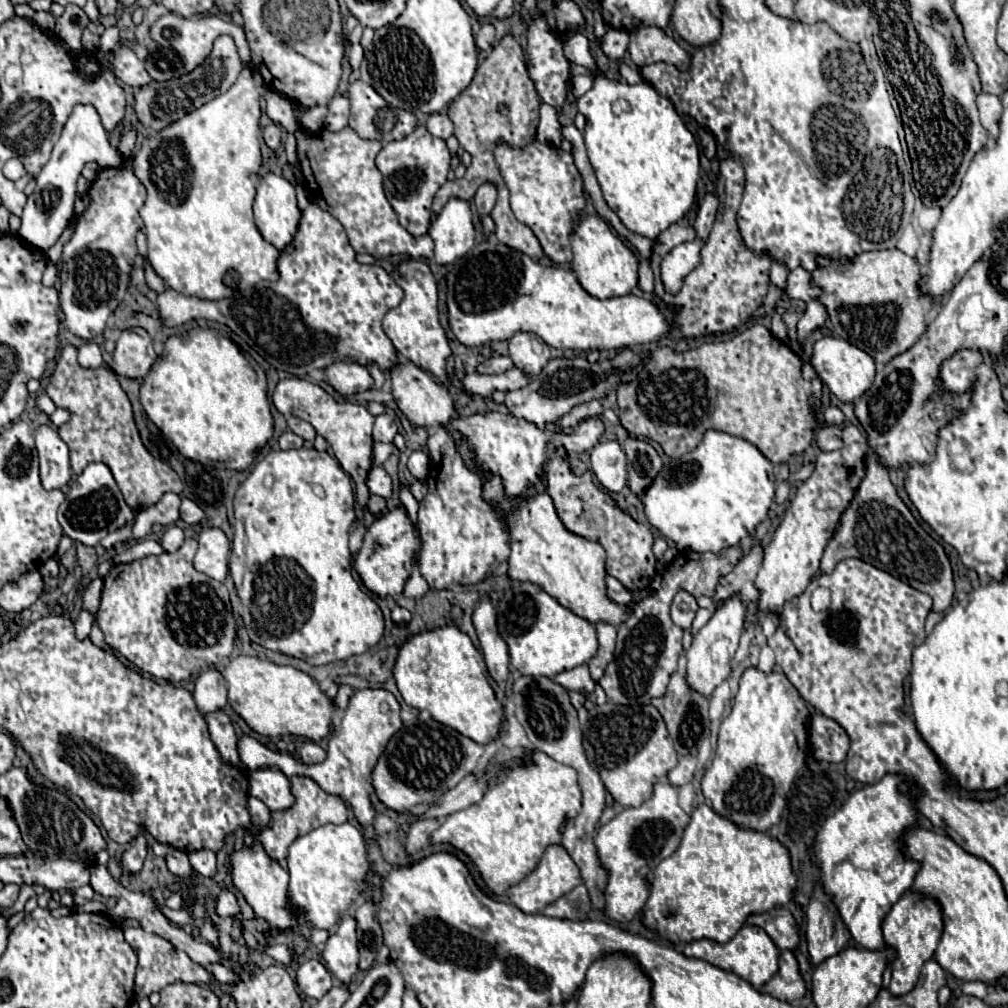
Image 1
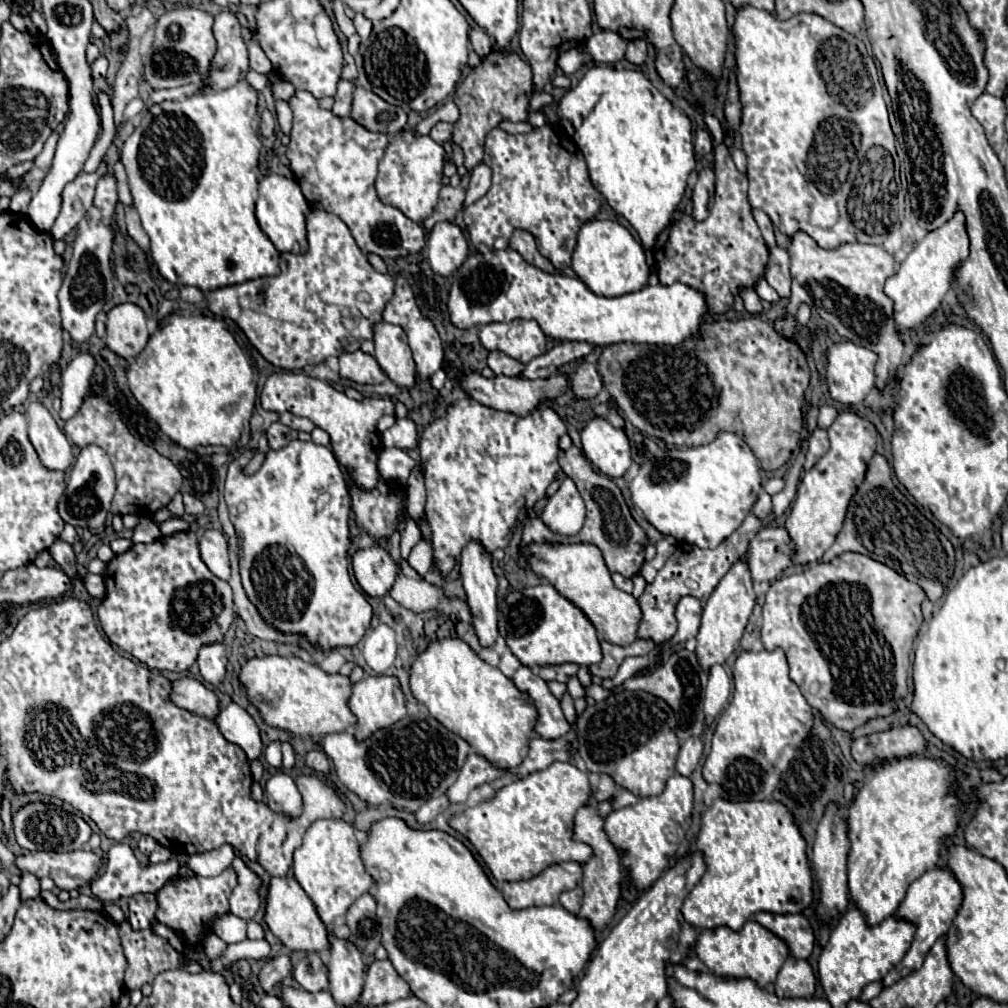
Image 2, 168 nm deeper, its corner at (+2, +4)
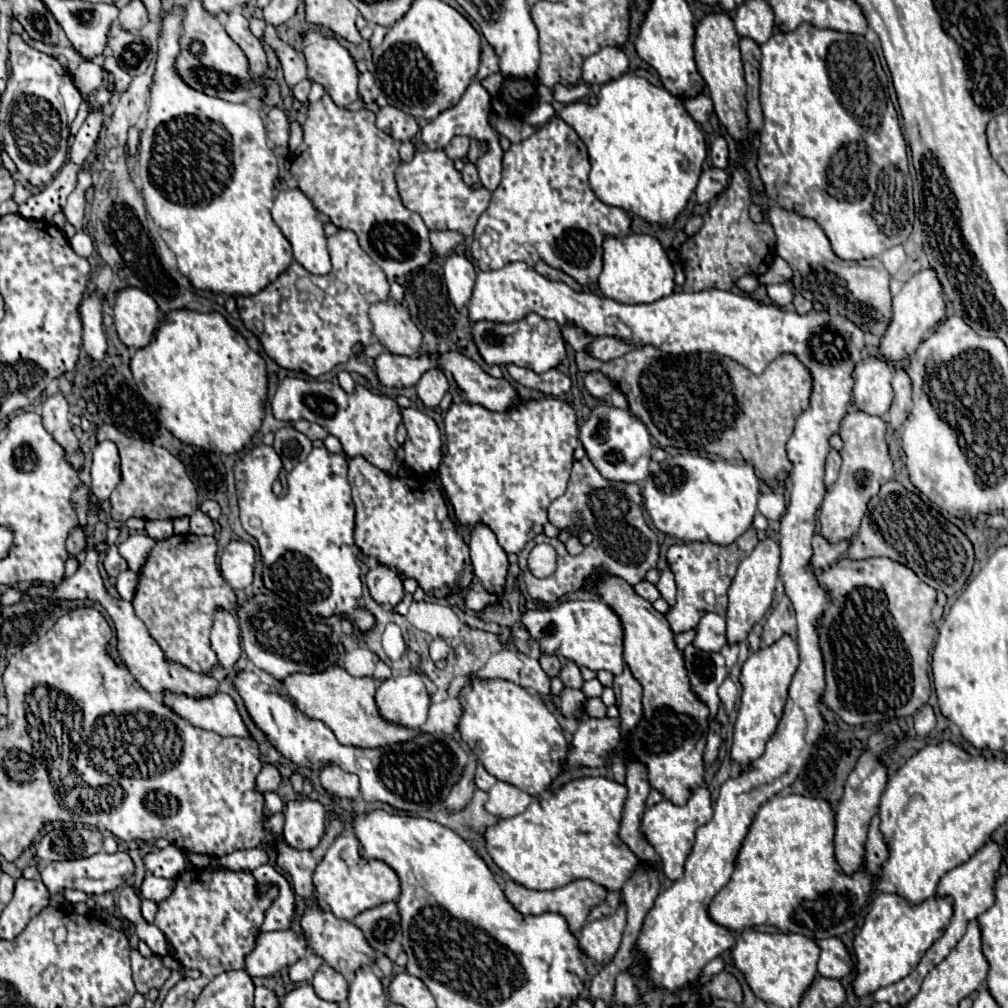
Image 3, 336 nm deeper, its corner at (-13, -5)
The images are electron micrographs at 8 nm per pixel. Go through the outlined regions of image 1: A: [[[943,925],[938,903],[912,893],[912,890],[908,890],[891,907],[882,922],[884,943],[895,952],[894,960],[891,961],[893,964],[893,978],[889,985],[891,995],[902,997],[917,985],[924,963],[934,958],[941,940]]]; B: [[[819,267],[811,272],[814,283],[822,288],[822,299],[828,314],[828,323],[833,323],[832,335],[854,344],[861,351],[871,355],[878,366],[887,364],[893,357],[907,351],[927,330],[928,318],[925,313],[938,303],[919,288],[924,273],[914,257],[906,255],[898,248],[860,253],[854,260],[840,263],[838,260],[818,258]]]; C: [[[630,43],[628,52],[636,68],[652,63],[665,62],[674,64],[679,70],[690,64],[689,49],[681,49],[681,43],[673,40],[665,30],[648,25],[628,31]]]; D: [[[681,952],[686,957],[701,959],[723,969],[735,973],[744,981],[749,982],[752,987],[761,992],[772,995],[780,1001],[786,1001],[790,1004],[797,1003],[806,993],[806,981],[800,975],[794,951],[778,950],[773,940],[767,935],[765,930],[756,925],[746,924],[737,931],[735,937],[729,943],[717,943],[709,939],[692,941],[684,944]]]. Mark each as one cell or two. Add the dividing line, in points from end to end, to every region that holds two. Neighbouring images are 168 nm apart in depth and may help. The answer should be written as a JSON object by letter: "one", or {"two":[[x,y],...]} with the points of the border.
{"A":"one","B":"one","C":"one","D":{"two":[[780,951],[777,958],[777,969],[760,987],[761,989]]}}

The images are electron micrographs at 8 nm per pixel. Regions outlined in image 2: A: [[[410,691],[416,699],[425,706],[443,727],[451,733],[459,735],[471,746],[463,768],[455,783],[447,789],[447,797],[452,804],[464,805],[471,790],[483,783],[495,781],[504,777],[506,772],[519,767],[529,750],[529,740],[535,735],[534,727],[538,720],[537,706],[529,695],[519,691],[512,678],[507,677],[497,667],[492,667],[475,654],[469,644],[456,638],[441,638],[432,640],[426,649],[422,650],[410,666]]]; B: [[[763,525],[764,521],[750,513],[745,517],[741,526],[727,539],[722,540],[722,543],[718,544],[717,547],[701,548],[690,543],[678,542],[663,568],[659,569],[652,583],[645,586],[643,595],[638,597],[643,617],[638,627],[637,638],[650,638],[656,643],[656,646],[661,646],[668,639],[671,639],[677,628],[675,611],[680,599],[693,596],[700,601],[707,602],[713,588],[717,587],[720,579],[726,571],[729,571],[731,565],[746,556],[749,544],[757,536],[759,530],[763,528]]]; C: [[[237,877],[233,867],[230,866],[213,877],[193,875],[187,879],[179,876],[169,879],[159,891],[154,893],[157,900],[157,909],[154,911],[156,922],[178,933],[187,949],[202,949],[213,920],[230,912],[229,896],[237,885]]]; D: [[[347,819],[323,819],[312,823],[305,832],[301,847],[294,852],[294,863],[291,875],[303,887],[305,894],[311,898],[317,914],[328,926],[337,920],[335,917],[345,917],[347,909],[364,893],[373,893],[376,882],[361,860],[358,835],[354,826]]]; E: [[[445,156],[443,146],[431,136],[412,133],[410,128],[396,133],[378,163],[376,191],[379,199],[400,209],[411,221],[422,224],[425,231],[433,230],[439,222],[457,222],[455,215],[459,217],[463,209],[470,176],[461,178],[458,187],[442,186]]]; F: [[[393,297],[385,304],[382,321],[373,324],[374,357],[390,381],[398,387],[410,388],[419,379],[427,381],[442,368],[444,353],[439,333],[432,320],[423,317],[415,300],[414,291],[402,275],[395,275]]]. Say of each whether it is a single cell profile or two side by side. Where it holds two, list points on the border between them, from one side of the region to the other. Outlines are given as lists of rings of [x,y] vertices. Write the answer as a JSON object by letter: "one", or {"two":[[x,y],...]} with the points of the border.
{"A":{"two":[[471,751],[483,756],[505,772]]},"B":"one","C":"one","D":"one","E":{"two":[[442,186],[433,211],[422,224]]},"F":{"two":[[382,320],[397,324],[404,331],[417,378]]}}

